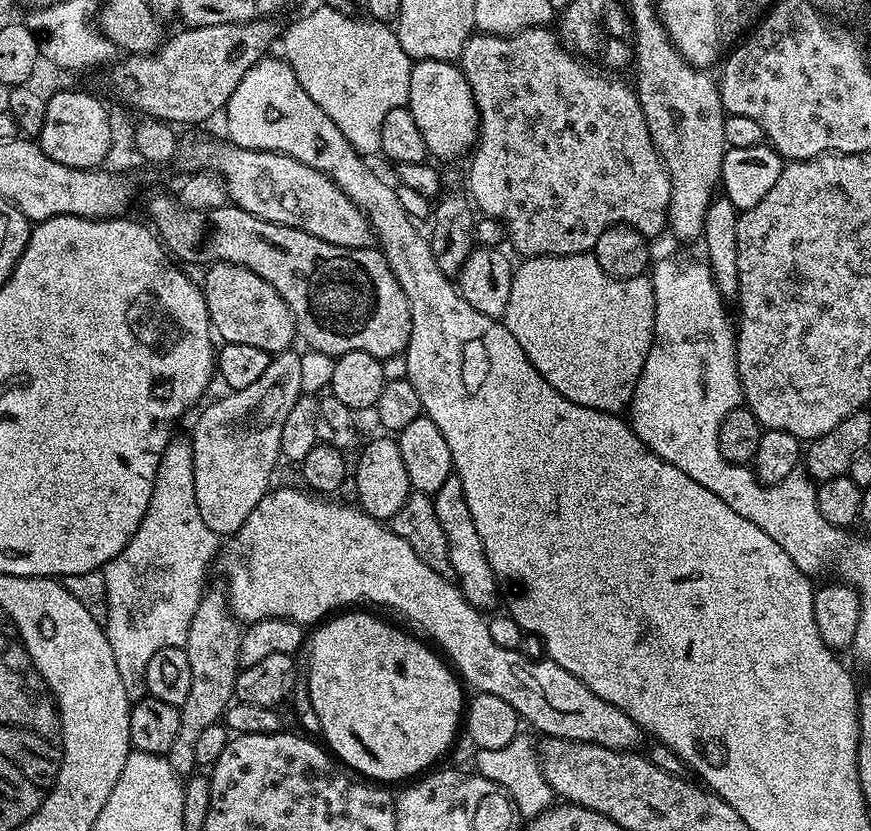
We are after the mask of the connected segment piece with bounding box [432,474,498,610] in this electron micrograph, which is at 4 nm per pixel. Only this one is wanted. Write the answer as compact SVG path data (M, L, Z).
M453 474L446 478L446 483L432 497L434 514L438 514L438 523L442 525L442 534L446 534L446 546L450 550L450 566L455 583L460 593L470 602L470 606L481 610L492 610L496 604L498 585L496 575L490 566L490 558L486 558L486 550L482 546L482 538L478 538L478 529L474 526L474 518L470 518L470 506L466 506L466 493L462 491L462 478Z

